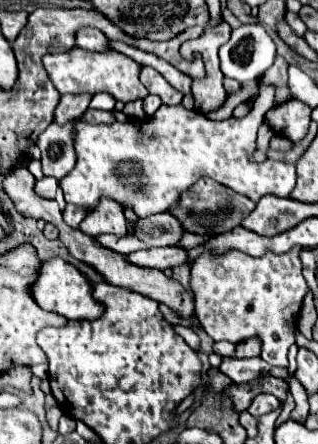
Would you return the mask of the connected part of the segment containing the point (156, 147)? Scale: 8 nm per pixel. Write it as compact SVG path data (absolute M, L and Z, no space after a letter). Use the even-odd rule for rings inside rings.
M259 84L258 95L253 102L251 112L245 118L229 118L229 120L211 120L203 112L187 110L181 104L179 106L161 106L153 116L145 120L141 126L141 120L127 120L127 122L113 122L113 124L79 124L77 136L75 136L75 152L77 152L77 166L61 178L61 188L65 194L65 202L81 206L85 210L93 210L101 198L111 198L119 202L123 208L129 206L139 218L153 216L159 212L171 210L183 190L189 190L199 178L209 176L217 180L219 184L249 196L251 200L259 200L265 194L277 194L277 196L289 196L291 188L295 188L295 166L275 160L265 160L257 164L251 160L255 152L257 142L257 130L263 122L265 112L275 104L275 86L273 84Z

